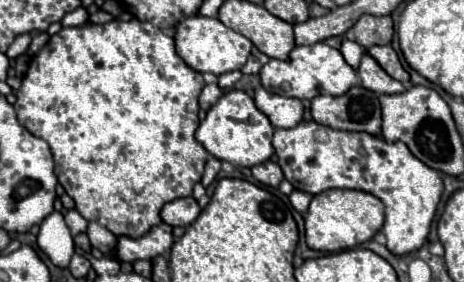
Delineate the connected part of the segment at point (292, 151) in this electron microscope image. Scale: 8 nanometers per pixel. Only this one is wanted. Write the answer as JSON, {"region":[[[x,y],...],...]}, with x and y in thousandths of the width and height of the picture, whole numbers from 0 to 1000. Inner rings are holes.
{"region":[[[651,429],[629,457],[595,457],[586,514],[612,635],[625,642],[634,670],[668,691],[724,663],[802,684],[823,706],[832,734],[832,784],[823,805],[832,876],[853,904],[875,904],[914,869],[953,691],[953,635],[940,599],[897,564],[866,500],[836,507],[819,479],[728,465],[681,429]]]}

